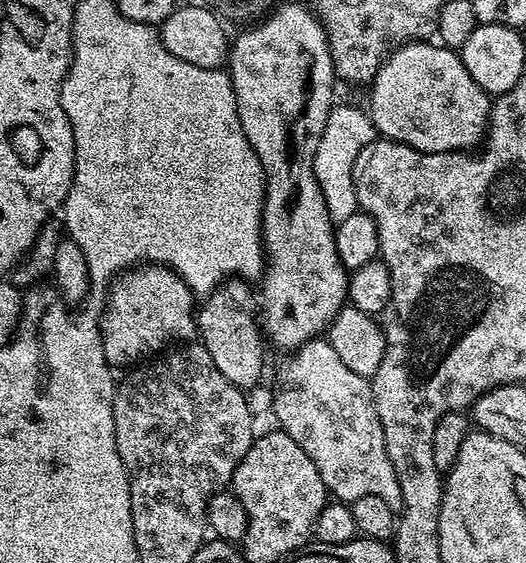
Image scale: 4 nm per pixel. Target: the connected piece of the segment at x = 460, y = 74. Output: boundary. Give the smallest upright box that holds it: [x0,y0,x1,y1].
[369,41,492,151]

